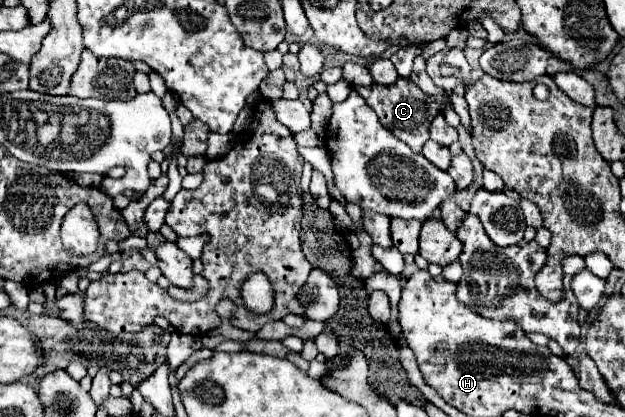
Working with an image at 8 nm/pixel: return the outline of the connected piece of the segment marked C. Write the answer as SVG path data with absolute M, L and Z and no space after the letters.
M403 77L391 87L373 85L373 87L357 87L357 91L365 95L367 105L375 109L385 129L389 129L397 139L405 141L415 153L421 153L421 147L429 139L429 125L441 109L437 101L433 101L431 97L425 97L425 93L421 93L421 89L417 89L417 85L413 85L411 79L403 79Z

